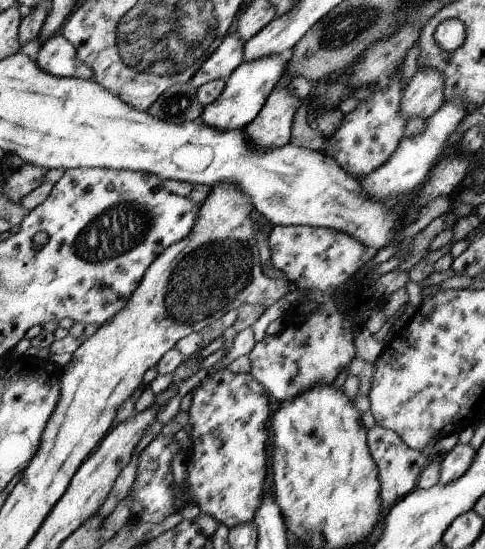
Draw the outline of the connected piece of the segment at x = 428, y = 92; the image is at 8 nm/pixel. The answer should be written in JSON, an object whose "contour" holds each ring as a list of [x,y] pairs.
{"contour":[[[436,69],[419,70],[403,91],[400,114],[407,122],[413,117],[427,121],[444,104],[444,75]]]}

